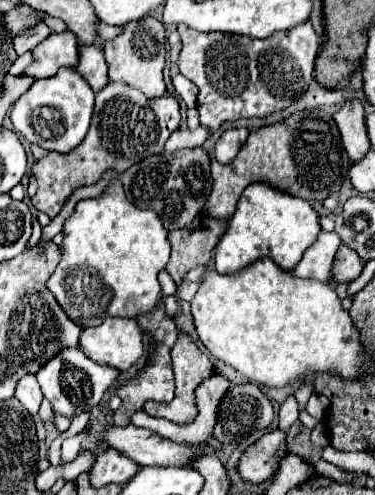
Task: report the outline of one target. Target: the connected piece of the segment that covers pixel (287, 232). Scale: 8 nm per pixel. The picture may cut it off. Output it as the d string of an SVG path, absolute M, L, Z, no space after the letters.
M251 184L243 190L227 232L215 248L215 270L219 274L237 274L259 258L271 258L281 270L293 270L305 250L317 240L319 232L319 214L309 202L283 194L267 184Z

